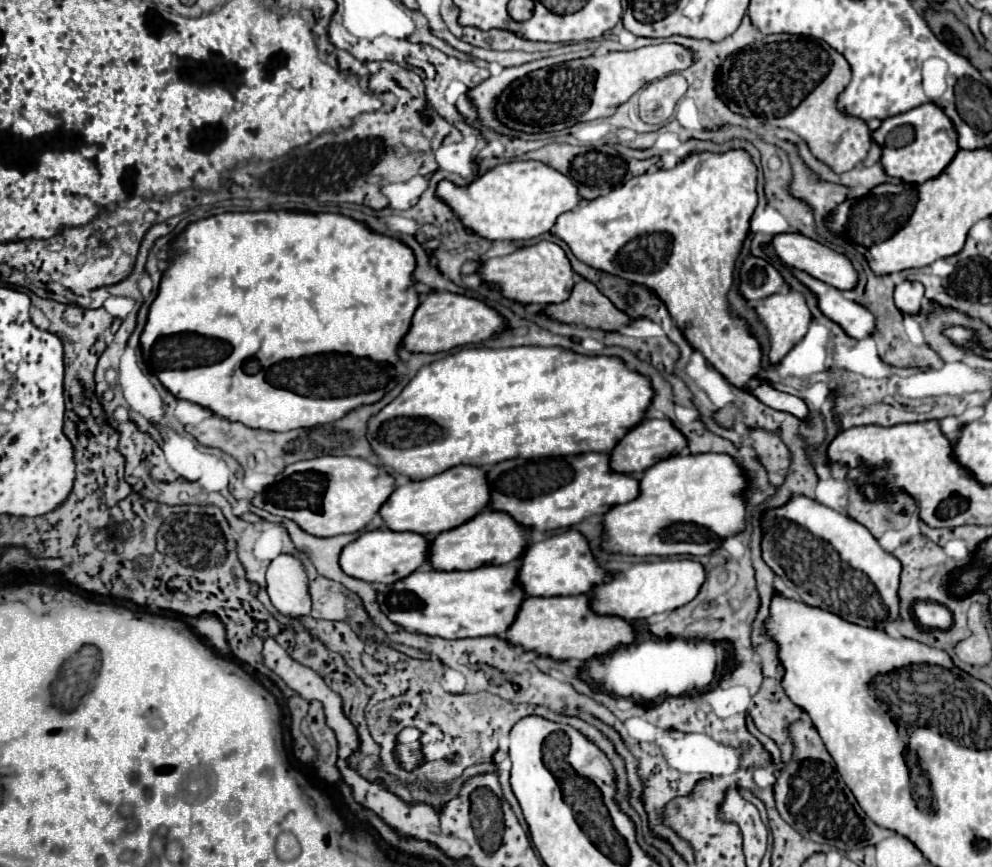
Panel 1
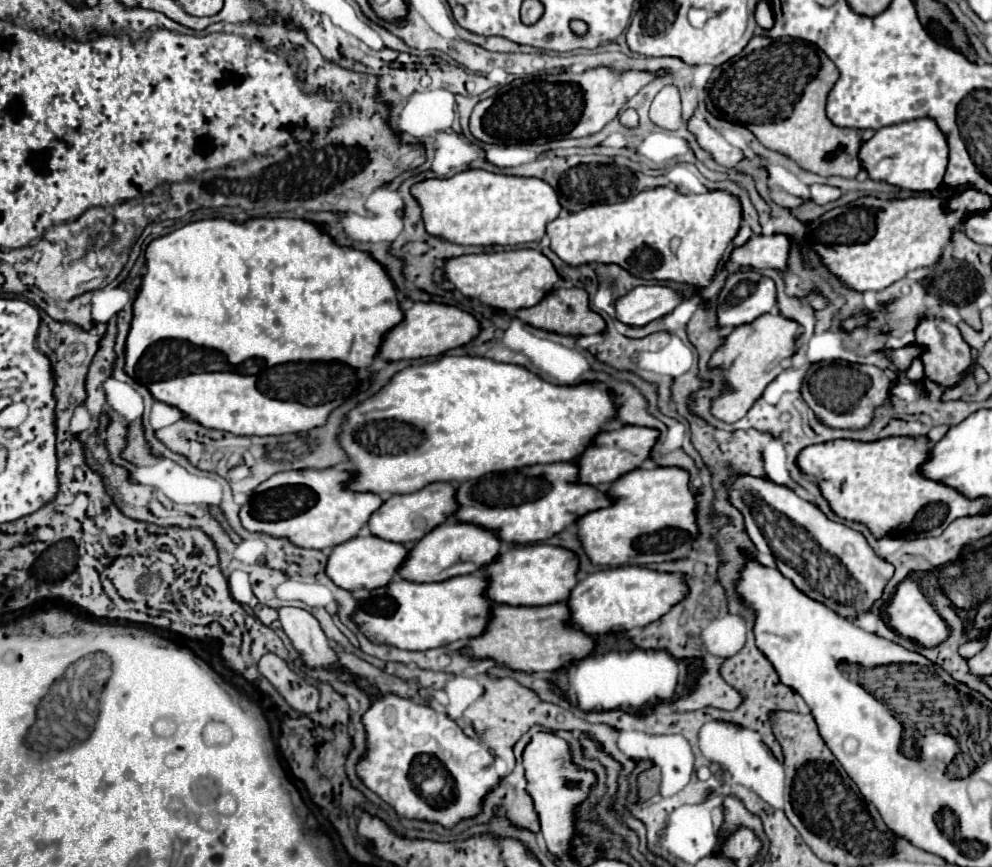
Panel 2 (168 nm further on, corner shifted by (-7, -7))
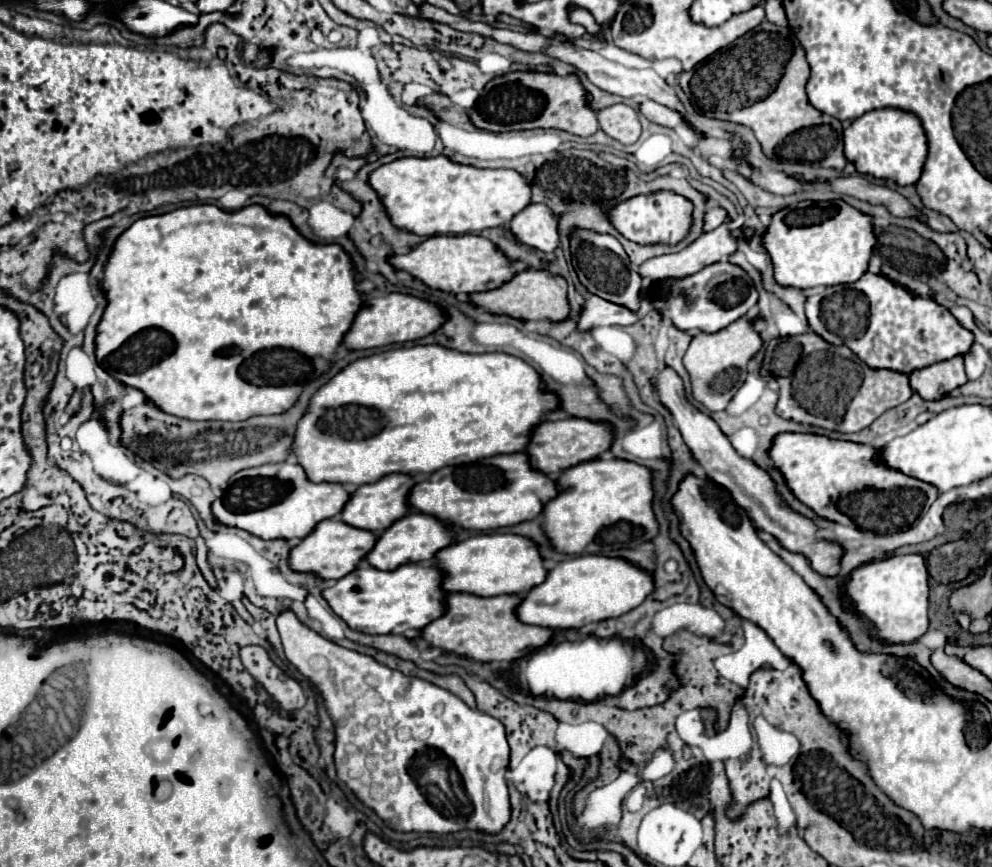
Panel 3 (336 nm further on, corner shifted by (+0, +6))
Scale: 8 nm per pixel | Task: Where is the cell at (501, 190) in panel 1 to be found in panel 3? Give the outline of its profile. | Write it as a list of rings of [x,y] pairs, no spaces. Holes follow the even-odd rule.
[[[447,156],[431,158],[397,158],[389,164],[379,166],[369,174],[369,184],[377,192],[387,218],[395,228],[415,232],[417,236],[435,234],[467,234],[485,228],[495,228],[507,224],[517,212],[521,212],[531,198],[531,186],[515,170],[481,170],[475,166],[463,166],[451,162]]]

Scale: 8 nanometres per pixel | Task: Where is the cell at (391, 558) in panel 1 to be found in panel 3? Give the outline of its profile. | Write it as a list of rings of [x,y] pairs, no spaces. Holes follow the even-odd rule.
[[[337,518],[323,520],[309,536],[291,548],[291,556],[287,560],[295,572],[311,572],[321,580],[339,580],[365,558],[365,554],[375,546],[375,540],[377,538],[369,530],[353,528]]]

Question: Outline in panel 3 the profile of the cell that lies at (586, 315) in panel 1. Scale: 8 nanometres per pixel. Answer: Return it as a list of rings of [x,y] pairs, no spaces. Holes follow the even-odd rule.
[[[525,270],[517,272],[507,284],[485,290],[485,292],[475,292],[469,296],[475,306],[485,308],[491,314],[505,314],[517,320],[551,320],[559,322],[569,316],[569,302],[567,302],[567,282],[561,276],[549,274],[547,270]]]

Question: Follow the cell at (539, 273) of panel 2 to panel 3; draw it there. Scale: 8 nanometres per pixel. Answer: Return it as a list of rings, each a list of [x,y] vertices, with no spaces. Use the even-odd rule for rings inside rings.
[[[475,234],[431,236],[423,240],[423,244],[417,244],[407,254],[391,254],[387,262],[395,270],[409,272],[413,278],[421,280],[433,290],[443,290],[443,292],[453,292],[453,294],[459,294],[459,292],[473,294],[473,292],[497,288],[503,282],[511,280],[513,276],[513,272],[509,270],[509,260],[495,248],[495,244]]]

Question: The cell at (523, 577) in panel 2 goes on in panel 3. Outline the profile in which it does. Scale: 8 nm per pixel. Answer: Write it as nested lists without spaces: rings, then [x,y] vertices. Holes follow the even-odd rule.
[[[477,534],[461,542],[453,542],[435,554],[443,572],[441,588],[445,592],[465,592],[475,596],[525,594],[547,576],[537,546],[517,534]]]

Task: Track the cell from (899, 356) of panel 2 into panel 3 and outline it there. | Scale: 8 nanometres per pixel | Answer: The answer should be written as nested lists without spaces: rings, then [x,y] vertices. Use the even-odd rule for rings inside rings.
[[[865,272],[857,282],[849,286],[845,284],[841,288],[837,286],[827,290],[825,288],[813,290],[805,300],[805,316],[807,316],[809,328],[815,334],[819,334],[823,340],[827,340],[833,346],[843,346],[843,344],[849,346],[853,354],[859,360],[863,360],[869,368],[885,368],[885,370],[903,372],[903,374],[911,374],[913,370],[921,370],[935,362],[943,362],[955,356],[965,356],[975,342],[973,332],[961,326],[959,320],[945,306],[937,304],[933,298],[915,296],[903,286],[891,282],[889,278],[871,274],[871,272]],[[825,298],[829,298],[829,318],[821,318],[821,304]]]

